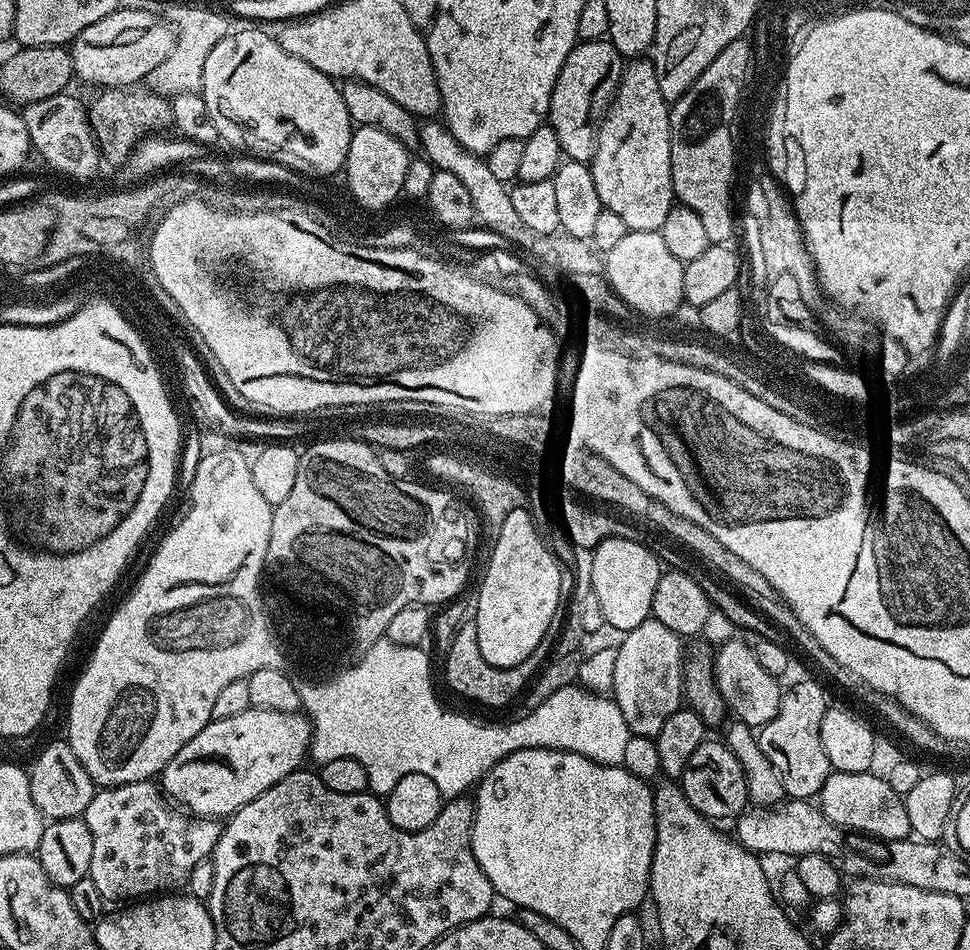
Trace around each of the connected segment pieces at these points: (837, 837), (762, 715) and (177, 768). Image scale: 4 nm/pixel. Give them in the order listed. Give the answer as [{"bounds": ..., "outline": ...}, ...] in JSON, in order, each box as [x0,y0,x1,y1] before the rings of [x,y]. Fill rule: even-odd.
[{"bounds":[735,799,845,858],"outline":[[[785,799],[775,810],[748,810],[735,821],[735,839],[751,852],[777,852],[780,856],[799,858],[806,854],[823,854],[836,858],[844,844],[845,833],[834,822],[828,820],[822,808],[812,800]]]},{"bounds":[714,640,782,730],"outline":[[[740,640],[726,641],[714,652],[714,671],[727,711],[735,719],[749,724],[754,730],[759,730],[766,722],[770,722],[770,718],[774,718],[774,714],[778,714],[782,695],[781,681],[762,668],[751,643],[743,644]]]},{"bounds":[158,708,312,818],"outline":[[[247,708],[234,718],[222,718],[208,723],[198,730],[174,758],[164,767],[158,777],[158,784],[165,797],[187,810],[196,818],[228,818],[242,806],[254,802],[270,786],[282,782],[291,772],[297,771],[309,755],[312,740],[312,722],[307,715],[295,712],[279,712],[269,708]]]}]

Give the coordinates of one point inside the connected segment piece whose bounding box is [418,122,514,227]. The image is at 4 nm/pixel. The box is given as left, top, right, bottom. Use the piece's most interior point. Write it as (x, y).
(493, 204)

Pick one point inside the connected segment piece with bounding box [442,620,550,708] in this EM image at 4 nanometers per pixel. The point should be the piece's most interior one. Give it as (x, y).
(469, 674)

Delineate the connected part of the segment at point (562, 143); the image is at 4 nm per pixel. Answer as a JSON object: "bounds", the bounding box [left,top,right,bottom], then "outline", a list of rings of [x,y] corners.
{"bounds":[546,38,625,164],"outline":[[[607,38],[577,43],[570,50],[566,62],[562,62],[562,70],[558,70],[558,78],[550,94],[546,123],[558,136],[558,146],[567,159],[584,164],[591,161],[596,149],[596,108],[604,110],[612,103],[625,67],[620,52]]]}

